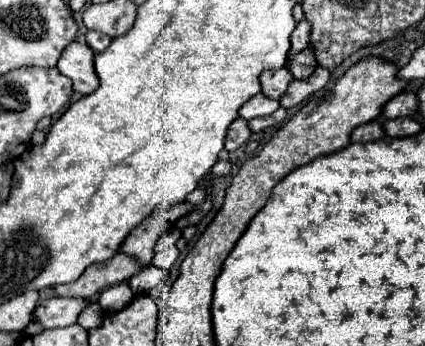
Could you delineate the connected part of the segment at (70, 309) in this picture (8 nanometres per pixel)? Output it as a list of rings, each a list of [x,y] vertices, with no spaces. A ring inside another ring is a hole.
[[[50,297],[44,299],[32,313],[32,319],[40,323],[44,329],[68,327],[74,325],[80,311],[88,305],[86,299],[66,299],[66,297]]]

